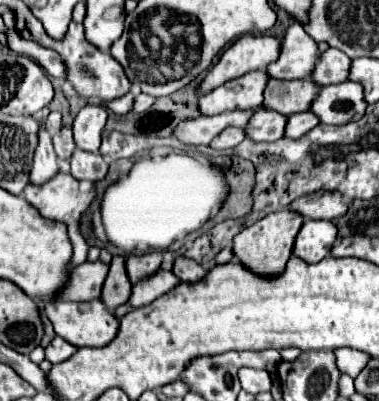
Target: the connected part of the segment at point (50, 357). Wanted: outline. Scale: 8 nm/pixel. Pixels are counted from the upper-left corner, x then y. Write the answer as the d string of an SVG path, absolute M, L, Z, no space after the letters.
M56 336L56 338L46 346L46 360L52 362L52 364L58 364L58 362L64 362L66 358L70 358L76 350L78 350L76 346L72 346L72 344L68 344L66 340L62 340L62 338Z

